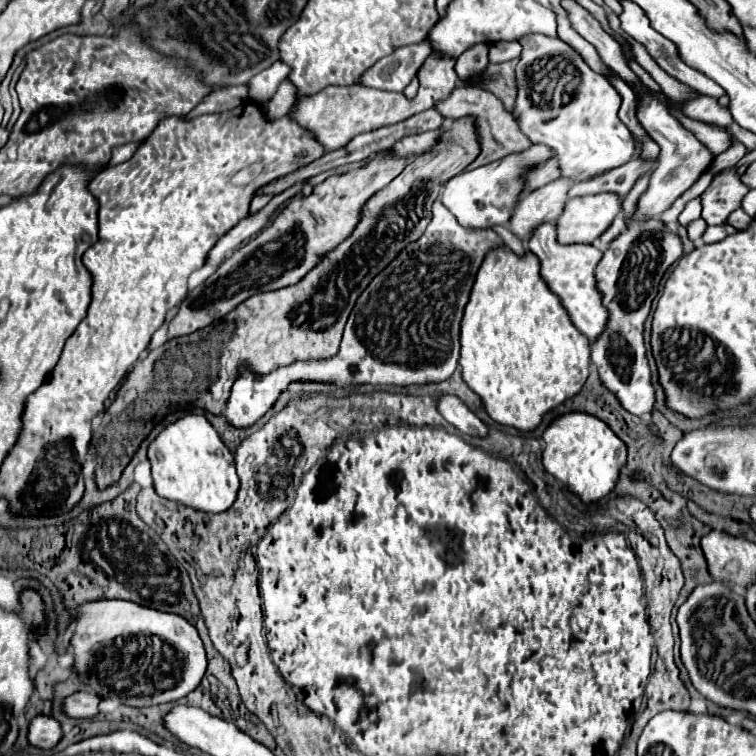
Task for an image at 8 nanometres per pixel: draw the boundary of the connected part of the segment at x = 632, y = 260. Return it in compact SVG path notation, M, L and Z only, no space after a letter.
M644 175L632 187L632 191L624 197L622 211L626 219L626 231L618 235L608 251L604 253L602 261L596 267L596 285L602 293L602 301L610 311L608 327L594 343L592 361L598 367L602 383L620 399L622 407L632 415L652 415L656 403L656 389L652 385L652 373L648 363L640 357L646 357L646 347L642 339L644 321L650 313L652 299L658 293L660 279L664 277L666 269L682 257L682 239L678 233L670 231L660 217L652 219L636 219L638 201L648 187L648 177Z

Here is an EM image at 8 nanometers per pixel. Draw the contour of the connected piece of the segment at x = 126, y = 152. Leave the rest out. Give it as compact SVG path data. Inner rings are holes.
M136 141L136 143L126 143L126 145L116 147L116 149L112 151L112 159L110 159L110 163L108 163L108 165L118 165L118 163L122 163L122 161L130 159L130 157L132 157L132 153L138 149L138 145L140 145L140 141Z

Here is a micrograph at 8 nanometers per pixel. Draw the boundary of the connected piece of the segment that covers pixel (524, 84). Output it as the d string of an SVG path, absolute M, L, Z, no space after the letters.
M532 33L520 39L520 45L522 45L522 55L516 65L518 95L516 95L512 115L518 121L518 127L522 129L522 133L530 141L544 143L550 149L554 149L562 175L574 177L576 181L590 179L598 173L604 173L612 167L618 167L630 161L632 151L634 151L634 141L632 141L628 127L618 119L618 109L620 109L622 99L618 91L610 85L610 81L594 73L582 61L582 57L558 37L546 37L540 33Z

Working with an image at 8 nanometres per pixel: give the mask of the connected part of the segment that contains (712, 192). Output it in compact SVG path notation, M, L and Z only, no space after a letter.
M726 171L724 175L714 177L712 185L702 193L702 217L708 225L722 225L730 217L732 211L740 209L748 187L740 181L734 171Z

